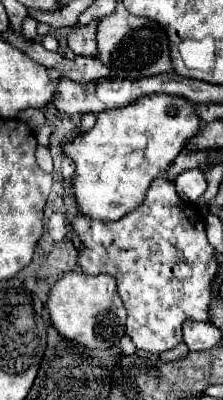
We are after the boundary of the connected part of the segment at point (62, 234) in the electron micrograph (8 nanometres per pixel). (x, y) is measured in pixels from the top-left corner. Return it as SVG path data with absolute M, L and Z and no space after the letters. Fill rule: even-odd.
M53 213L47 223L47 231L53 237L53 241L63 241L67 237L67 225L63 213Z

